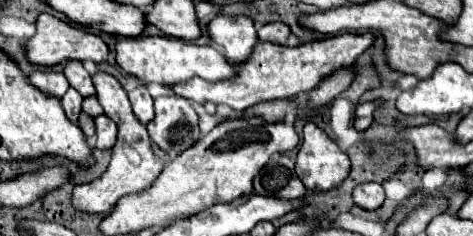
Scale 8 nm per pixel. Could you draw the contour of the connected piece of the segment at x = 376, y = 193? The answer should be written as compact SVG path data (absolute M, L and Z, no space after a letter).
M362 183L354 189L354 203L362 209L378 209L384 203L384 187L380 183Z

